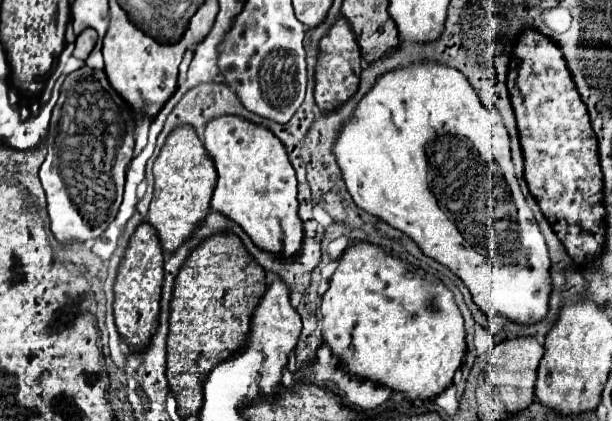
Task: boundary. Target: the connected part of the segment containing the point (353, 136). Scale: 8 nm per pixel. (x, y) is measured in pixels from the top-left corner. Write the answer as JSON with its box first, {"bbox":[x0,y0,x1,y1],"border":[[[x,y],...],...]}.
{"bbox":[334,63,552,325],"border":[[[416,63],[416,65],[382,75],[376,81],[376,85],[366,93],[366,97],[358,103],[354,119],[350,119],[342,127],[338,141],[334,145],[334,155],[338,159],[344,183],[348,187],[348,193],[352,195],[354,203],[360,209],[368,211],[370,215],[376,215],[378,219],[386,221],[390,227],[402,231],[406,237],[410,237],[420,247],[420,251],[424,255],[436,259],[438,263],[448,267],[454,275],[458,275],[464,281],[464,285],[470,289],[472,301],[484,313],[486,313],[486,305],[488,305],[492,311],[500,313],[502,317],[506,317],[518,325],[536,325],[546,317],[548,299],[552,293],[552,279],[550,279],[552,263],[548,257],[548,247],[546,247],[544,235],[540,233],[538,223],[532,215],[532,209],[528,207],[528,203],[520,191],[520,185],[518,185],[518,179],[514,173],[514,165],[512,165],[512,157],[510,157],[508,131],[506,131],[500,115],[482,105],[480,97],[476,97],[476,91],[472,87],[468,87],[468,79],[462,73],[456,73],[456,69],[448,69],[438,63]]]}

